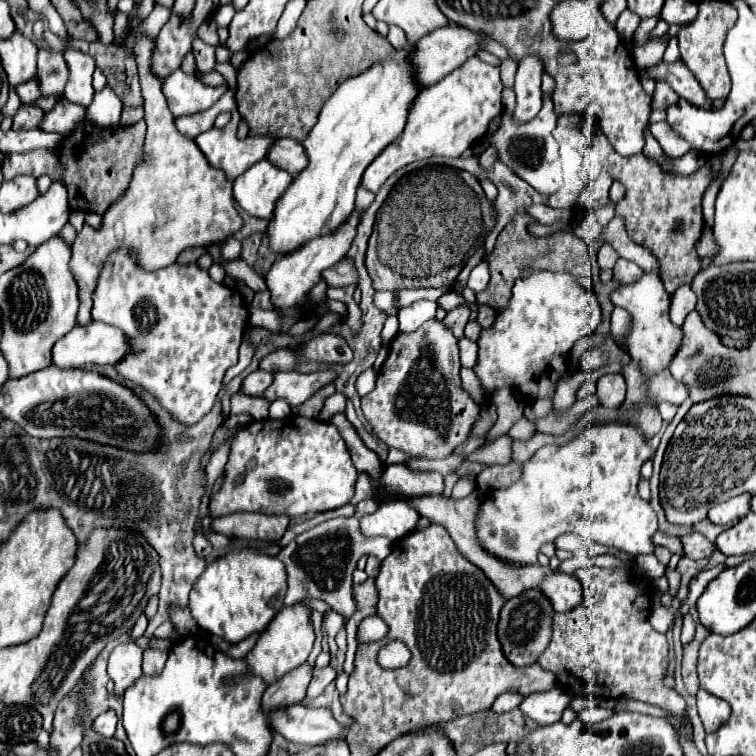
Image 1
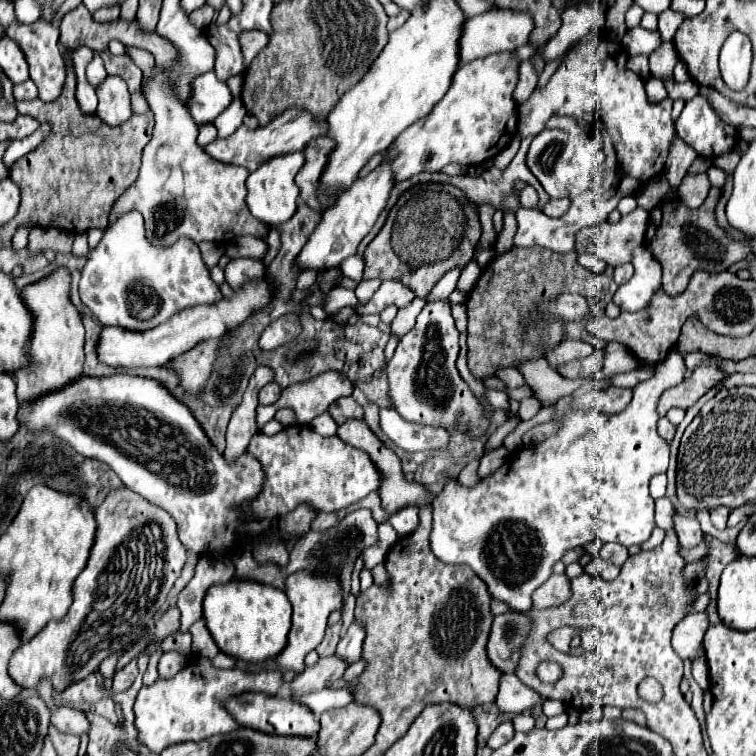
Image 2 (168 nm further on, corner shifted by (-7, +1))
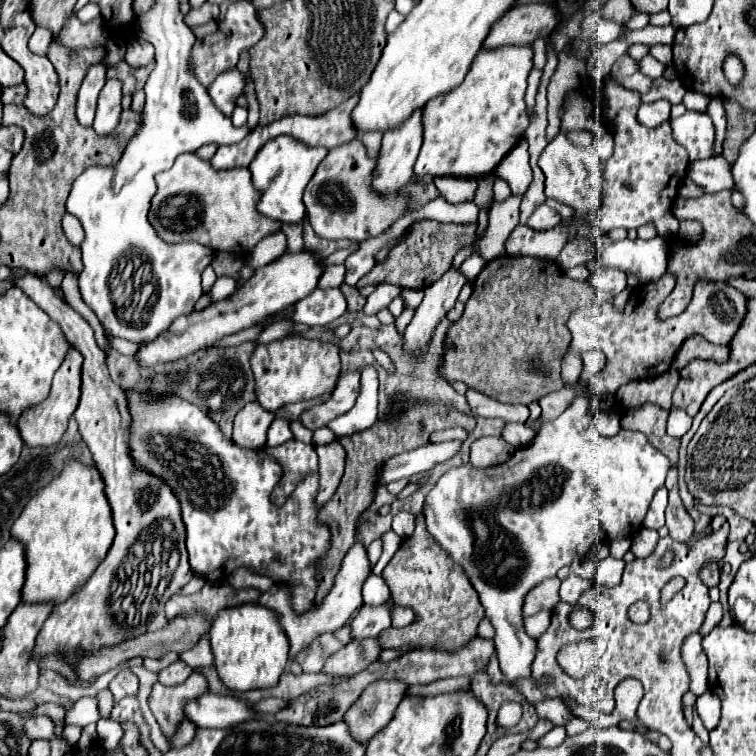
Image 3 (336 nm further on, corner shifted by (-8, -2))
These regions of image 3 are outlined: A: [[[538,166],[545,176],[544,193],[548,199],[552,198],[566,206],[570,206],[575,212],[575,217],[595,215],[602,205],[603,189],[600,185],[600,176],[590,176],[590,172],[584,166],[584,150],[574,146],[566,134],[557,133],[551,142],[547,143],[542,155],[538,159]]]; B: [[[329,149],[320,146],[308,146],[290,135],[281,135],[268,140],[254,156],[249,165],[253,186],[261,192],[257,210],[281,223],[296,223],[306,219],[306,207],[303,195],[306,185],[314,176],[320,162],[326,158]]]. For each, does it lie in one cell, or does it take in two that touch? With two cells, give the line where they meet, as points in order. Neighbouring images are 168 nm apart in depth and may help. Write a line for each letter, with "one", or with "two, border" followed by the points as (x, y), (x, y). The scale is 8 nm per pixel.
A: one
B: one

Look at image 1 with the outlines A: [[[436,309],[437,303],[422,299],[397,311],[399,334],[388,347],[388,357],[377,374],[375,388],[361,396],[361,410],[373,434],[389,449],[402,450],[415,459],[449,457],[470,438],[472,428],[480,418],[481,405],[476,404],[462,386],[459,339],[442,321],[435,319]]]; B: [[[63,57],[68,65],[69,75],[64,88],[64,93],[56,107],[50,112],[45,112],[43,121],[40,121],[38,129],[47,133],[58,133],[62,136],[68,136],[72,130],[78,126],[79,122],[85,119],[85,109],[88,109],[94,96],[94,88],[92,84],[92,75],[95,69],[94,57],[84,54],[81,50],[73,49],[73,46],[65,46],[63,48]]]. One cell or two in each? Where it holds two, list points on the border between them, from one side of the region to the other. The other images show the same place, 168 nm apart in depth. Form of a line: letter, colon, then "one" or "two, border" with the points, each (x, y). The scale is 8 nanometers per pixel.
A: two, border (434, 318), (427, 319), (412, 331), (399, 332)
B: two, border (62, 96), (69, 102), (76, 103), (85, 108)

